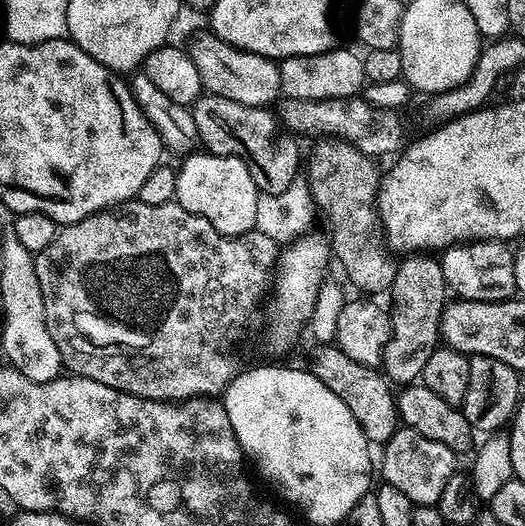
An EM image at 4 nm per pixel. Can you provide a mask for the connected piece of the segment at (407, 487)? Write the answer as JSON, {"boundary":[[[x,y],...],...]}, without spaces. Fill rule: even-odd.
{"boundary":[[[401,425],[390,436],[388,442],[383,443],[384,455],[378,458],[378,474],[385,483],[398,492],[410,496],[413,504],[418,506],[434,506],[439,503],[442,496],[442,488],[446,488],[446,480],[457,473],[458,455],[446,444],[438,444],[438,440],[429,440],[427,436],[422,436],[422,432],[414,432],[410,427]]]}

